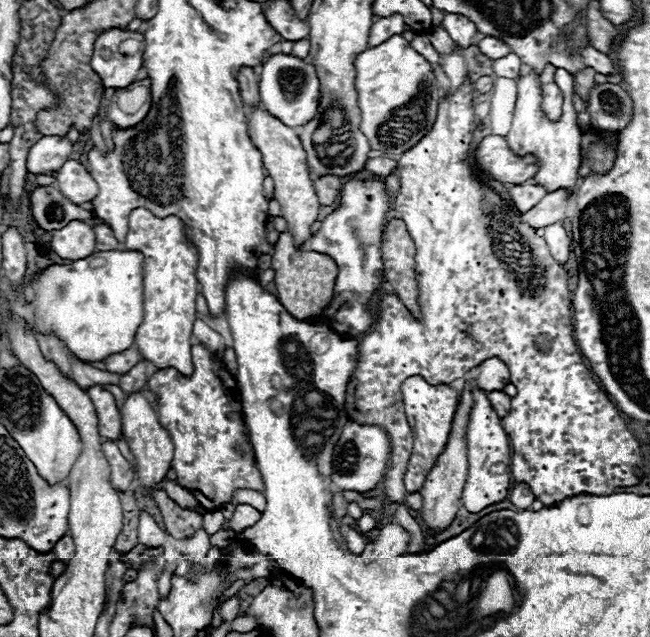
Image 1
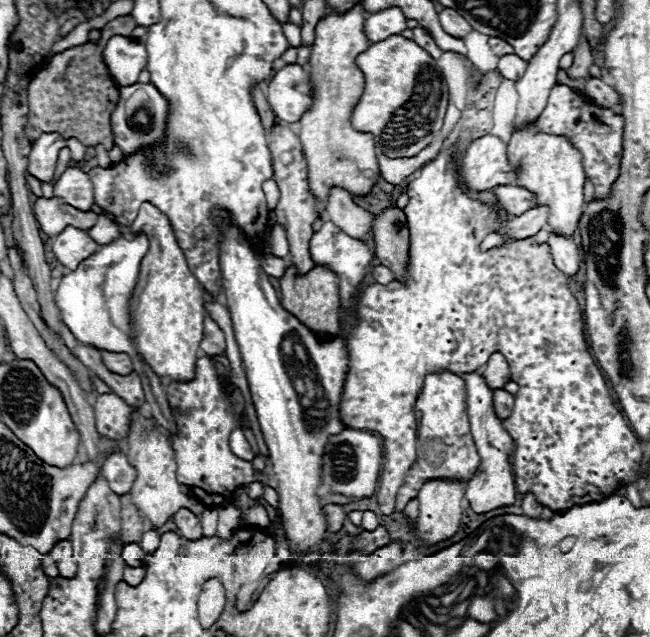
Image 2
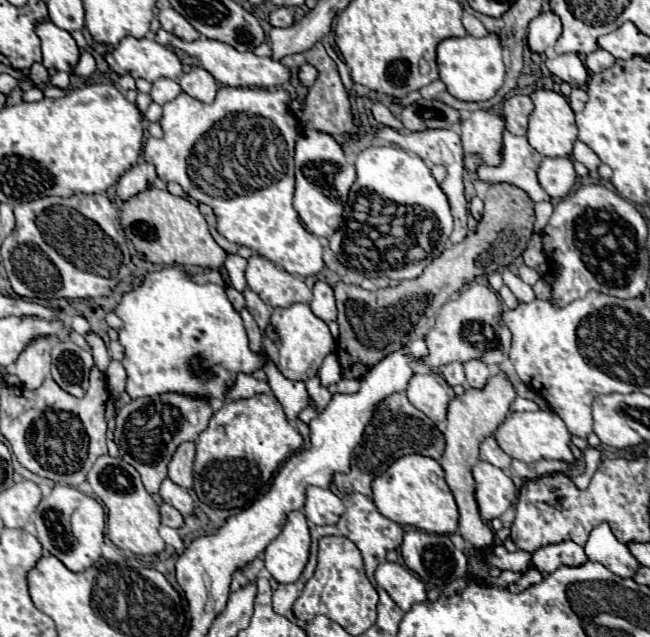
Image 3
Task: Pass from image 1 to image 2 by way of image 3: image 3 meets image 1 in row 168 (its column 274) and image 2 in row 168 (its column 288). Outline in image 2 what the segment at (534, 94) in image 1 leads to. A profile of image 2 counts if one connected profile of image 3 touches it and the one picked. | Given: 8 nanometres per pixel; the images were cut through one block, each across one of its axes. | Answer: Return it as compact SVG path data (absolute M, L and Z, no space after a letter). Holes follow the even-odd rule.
M534 126L514 132L508 142L508 160L516 170L516 186L524 186L536 194L536 206L548 206L548 228L560 236L572 236L578 230L584 208L584 182L580 152L566 136L536 134Z

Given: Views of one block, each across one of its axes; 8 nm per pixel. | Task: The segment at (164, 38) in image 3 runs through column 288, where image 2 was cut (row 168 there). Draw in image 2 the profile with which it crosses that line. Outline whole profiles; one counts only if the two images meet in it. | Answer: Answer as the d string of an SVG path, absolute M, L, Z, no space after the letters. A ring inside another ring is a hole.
M68 168L62 178L54 186L54 196L64 198L70 206L76 206L80 210L92 210L94 206L94 194L92 194L92 182L86 172L80 168Z

